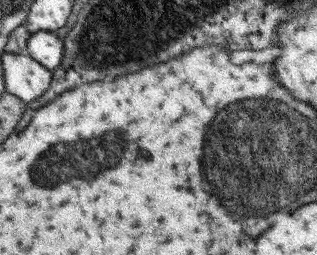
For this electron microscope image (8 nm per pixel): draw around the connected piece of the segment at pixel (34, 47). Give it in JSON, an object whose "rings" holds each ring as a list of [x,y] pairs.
{"rings":[[[42,31],[29,36],[27,55],[49,70],[55,70],[62,63],[63,51],[63,42],[55,32]]]}

